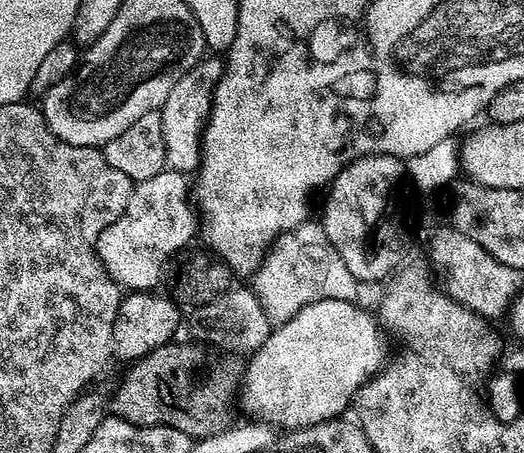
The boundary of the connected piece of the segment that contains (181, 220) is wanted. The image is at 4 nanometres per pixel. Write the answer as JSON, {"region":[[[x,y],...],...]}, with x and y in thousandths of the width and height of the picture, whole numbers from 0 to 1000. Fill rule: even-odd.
{"region":[[[313,375],[300,393],[258,406],[231,481],[189,519],[181,550],[229,638],[260,645],[302,638],[319,574],[330,572],[370,521],[374,528],[376,468],[361,439],[357,397],[351,382]]]}

